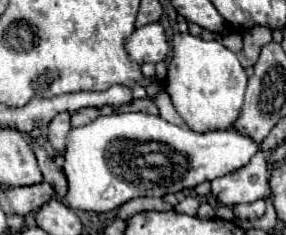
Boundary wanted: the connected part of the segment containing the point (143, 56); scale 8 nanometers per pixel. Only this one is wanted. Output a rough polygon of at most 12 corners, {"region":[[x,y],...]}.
{"region":[[159,23],[135,29],[125,41],[139,65],[165,61],[169,37]]}

